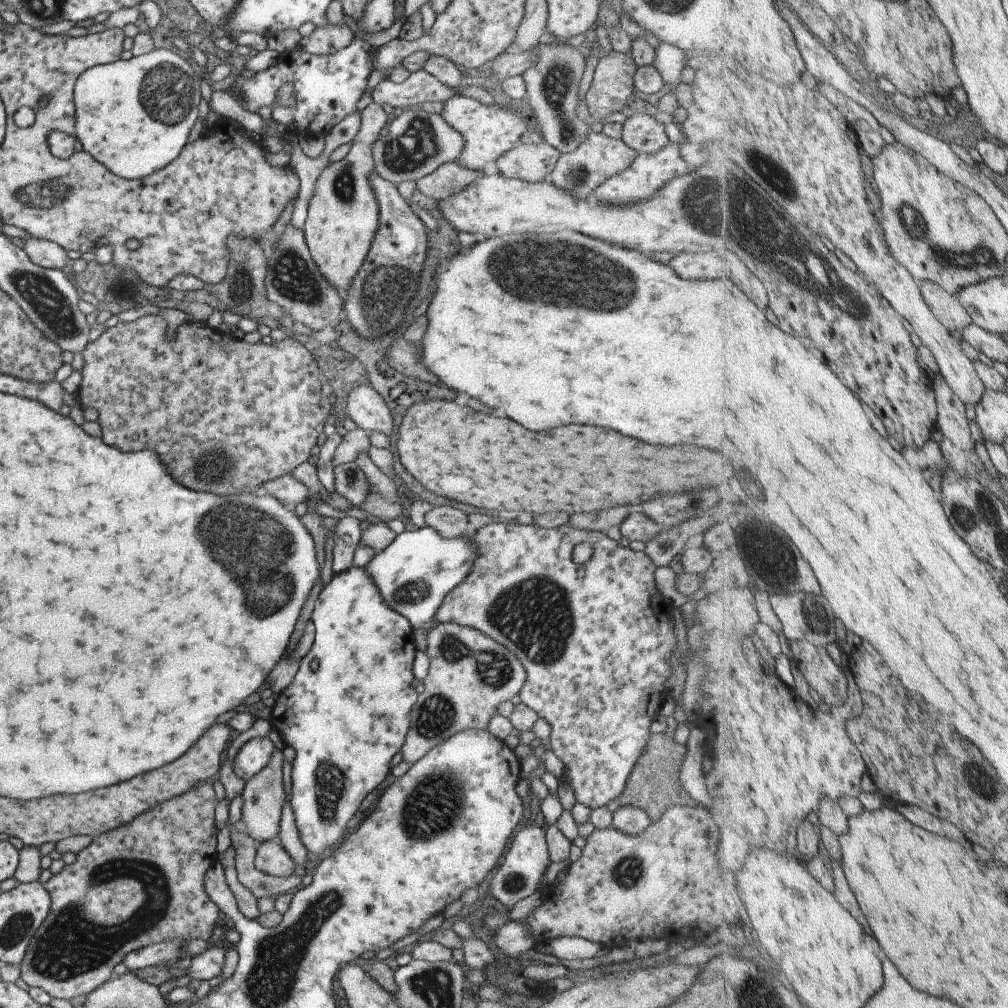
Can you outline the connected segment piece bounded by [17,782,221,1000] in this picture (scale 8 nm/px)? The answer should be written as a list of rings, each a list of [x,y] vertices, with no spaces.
[[[206,782],[195,786],[195,788],[189,788],[187,792],[179,794],[179,796],[175,796],[171,800],[164,800],[162,803],[148,808],[145,812],[138,814],[135,820],[93,836],[91,842],[76,854],[73,864],[67,864],[61,872],[52,874],[51,878],[43,885],[50,899],[49,913],[41,926],[37,928],[29,944],[27,944],[27,950],[23,954],[23,959],[17,965],[20,971],[20,978],[26,985],[41,988],[51,999],[71,1000],[71,998],[77,998],[77,996],[87,996],[95,988],[99,988],[100,985],[104,986],[110,980],[110,974],[115,965],[121,963],[123,956],[126,956],[127,952],[139,950],[139,948],[145,948],[145,946],[157,944],[157,942],[163,942],[163,940],[201,939],[210,944],[213,938],[217,939],[217,935],[214,934],[214,928],[219,922],[221,912],[217,908],[217,904],[207,896],[207,892],[203,888],[203,876],[206,875],[209,868],[214,866],[217,856],[215,851],[216,830],[213,825],[215,794],[211,785],[211,782]]]

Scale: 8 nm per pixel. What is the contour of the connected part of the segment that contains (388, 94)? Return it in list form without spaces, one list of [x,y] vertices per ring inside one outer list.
[[[423,68],[412,72],[401,83],[391,82],[386,79],[377,83],[371,90],[370,96],[376,104],[391,106],[393,109],[406,109],[422,106],[423,102],[431,102],[440,105],[443,100],[455,97],[455,92],[447,86],[443,86],[431,74],[427,74]]]

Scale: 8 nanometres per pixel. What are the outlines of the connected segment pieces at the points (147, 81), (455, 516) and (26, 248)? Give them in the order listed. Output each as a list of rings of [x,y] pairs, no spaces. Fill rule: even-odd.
[[[165,48],[153,49],[128,60],[117,59],[88,68],[75,79],[72,101],[72,135],[81,143],[83,152],[109,169],[109,172],[127,180],[146,177],[175,160],[184,148],[189,131],[203,107],[194,63]]]
[[[435,506],[424,516],[424,522],[429,528],[435,528],[439,536],[455,538],[455,536],[467,536],[466,516],[451,506]]]
[[[31,237],[26,240],[22,249],[33,264],[44,269],[61,271],[67,264],[66,250],[52,241]]]

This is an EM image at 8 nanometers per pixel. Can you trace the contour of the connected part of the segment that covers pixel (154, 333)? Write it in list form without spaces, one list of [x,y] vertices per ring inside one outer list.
[[[142,316],[133,322],[118,321],[114,326],[105,329],[95,340],[88,342],[82,350],[83,367],[82,379],[76,392],[76,400],[82,408],[96,409],[98,417],[97,424],[101,429],[101,440],[107,446],[115,446],[121,452],[129,450],[149,449],[157,452],[158,459],[167,466],[167,472],[171,472],[173,480],[177,484],[189,486],[197,492],[211,492],[217,496],[234,494],[235,492],[256,493],[262,485],[269,480],[274,480],[283,474],[290,474],[296,466],[307,461],[310,457],[309,451],[316,443],[318,434],[324,430],[327,424],[332,423],[334,417],[330,412],[319,406],[321,402],[321,388],[315,372],[315,360],[305,346],[299,344],[292,338],[285,338],[273,344],[248,344],[239,338],[238,334],[219,332],[211,328],[207,323],[198,321],[187,321],[175,328],[173,340],[165,338],[166,323],[160,316]]]

